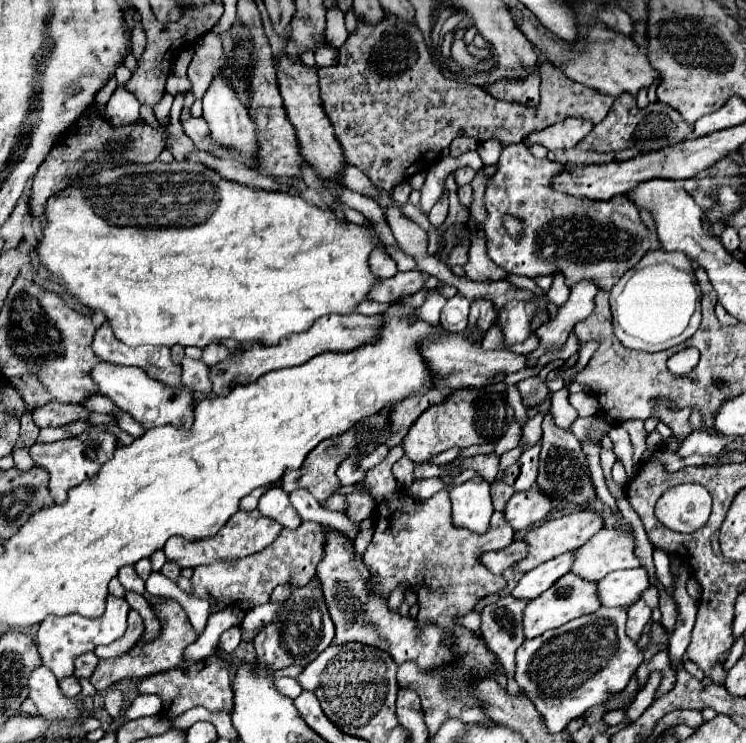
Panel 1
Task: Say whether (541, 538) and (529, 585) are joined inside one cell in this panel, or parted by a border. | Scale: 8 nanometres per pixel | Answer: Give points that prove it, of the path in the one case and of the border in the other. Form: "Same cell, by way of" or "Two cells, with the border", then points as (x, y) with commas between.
Two cells, with the border (525, 573), (533, 570), (540, 564), (546, 563), (548, 560), (554, 559), (556, 556), (561, 556), (564, 552), (574, 551)

